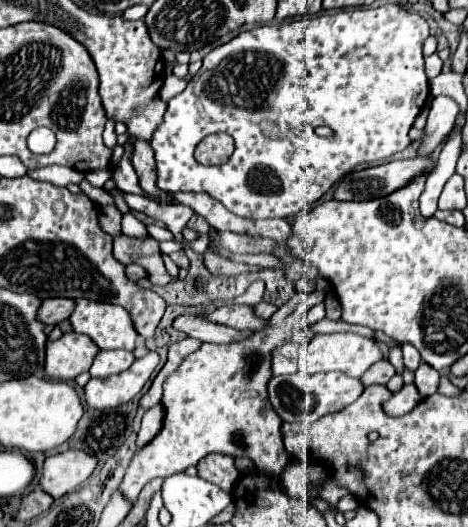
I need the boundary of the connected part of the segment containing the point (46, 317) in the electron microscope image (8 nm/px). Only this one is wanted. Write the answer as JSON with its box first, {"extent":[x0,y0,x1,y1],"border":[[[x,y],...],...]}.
{"extent":[36,299,74,325],"border":[[[44,299],[36,313],[36,319],[44,325],[58,325],[60,321],[70,317],[72,309],[74,309],[72,299]]]}

